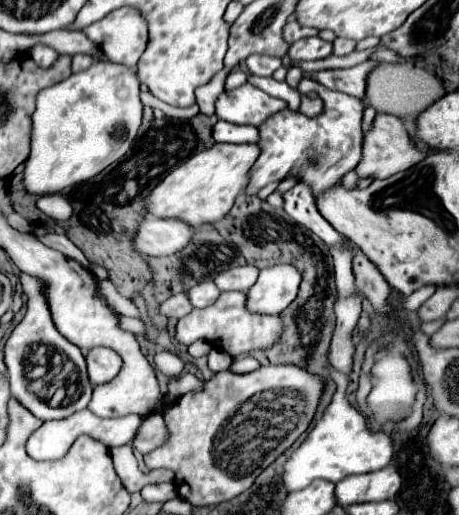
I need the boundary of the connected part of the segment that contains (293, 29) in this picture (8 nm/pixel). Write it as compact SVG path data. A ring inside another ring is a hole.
M288 22L284 26L284 40L288 44L292 44L292 38L306 38L306 36L312 36L312 34L318 34L316 28L306 28L306 26L300 26L298 22Z

